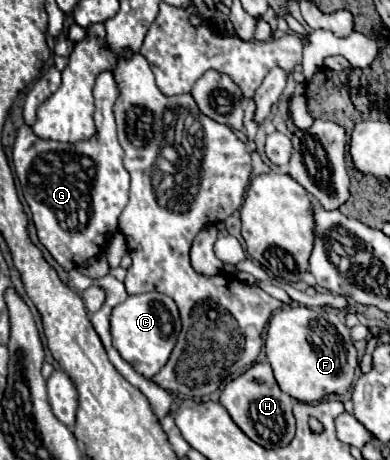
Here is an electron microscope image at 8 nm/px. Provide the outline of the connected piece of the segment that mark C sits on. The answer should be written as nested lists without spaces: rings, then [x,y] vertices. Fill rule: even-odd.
[[[142,293],[130,295],[124,303],[116,305],[110,315],[112,325],[112,343],[126,363],[132,365],[142,377],[154,377],[170,359],[172,349],[180,333],[180,311],[176,303],[162,293]]]

